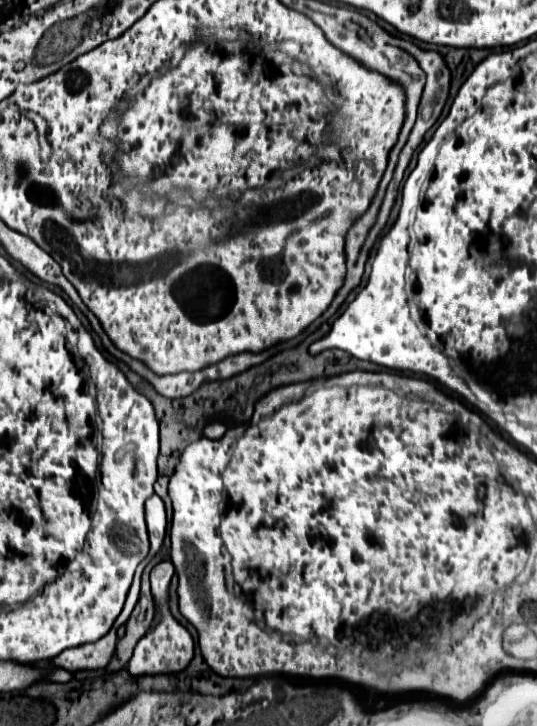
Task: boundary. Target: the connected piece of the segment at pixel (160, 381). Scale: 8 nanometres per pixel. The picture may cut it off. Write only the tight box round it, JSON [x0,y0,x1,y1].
[150,363,220,399]

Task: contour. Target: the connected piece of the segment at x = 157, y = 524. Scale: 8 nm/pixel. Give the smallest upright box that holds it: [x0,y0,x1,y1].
[146,495,166,557]

